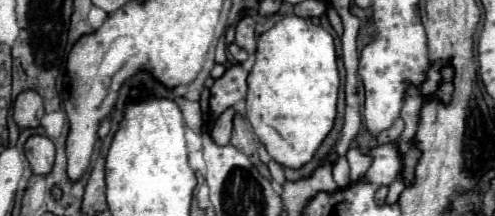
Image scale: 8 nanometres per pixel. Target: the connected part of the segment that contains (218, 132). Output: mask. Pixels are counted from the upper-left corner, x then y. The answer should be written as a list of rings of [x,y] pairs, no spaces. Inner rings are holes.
[[[227,109],[225,113],[219,115],[219,119],[215,121],[213,129],[211,129],[211,139],[217,145],[227,145],[231,139],[231,129],[233,129],[233,117],[235,117],[235,109]]]

